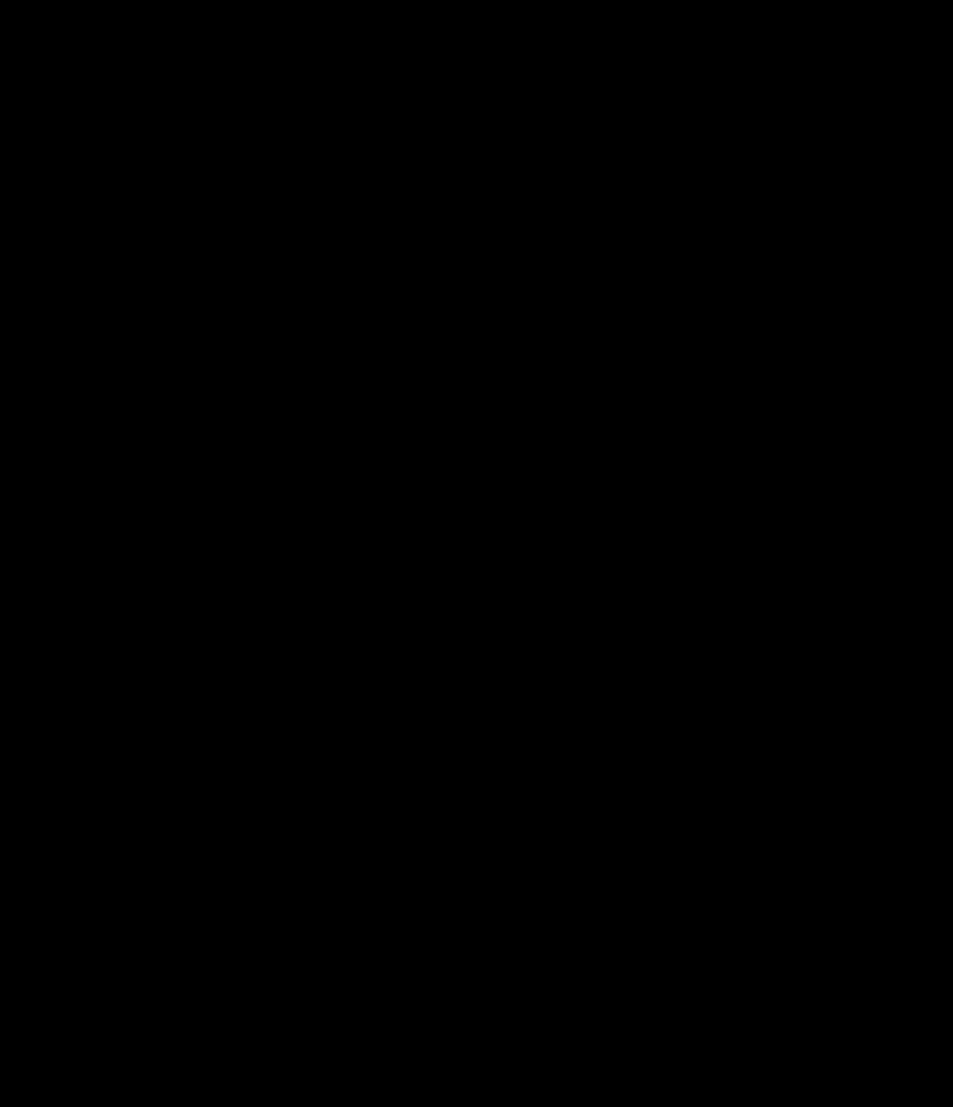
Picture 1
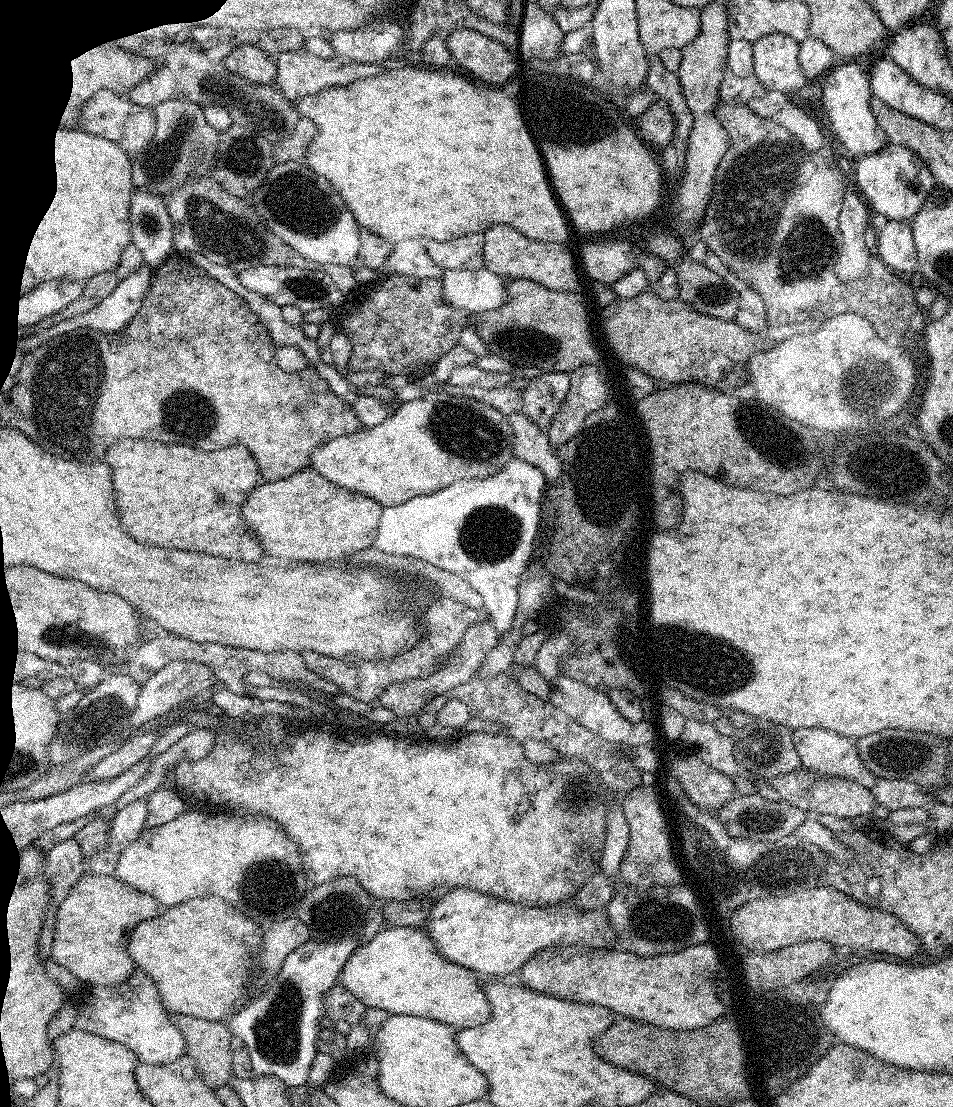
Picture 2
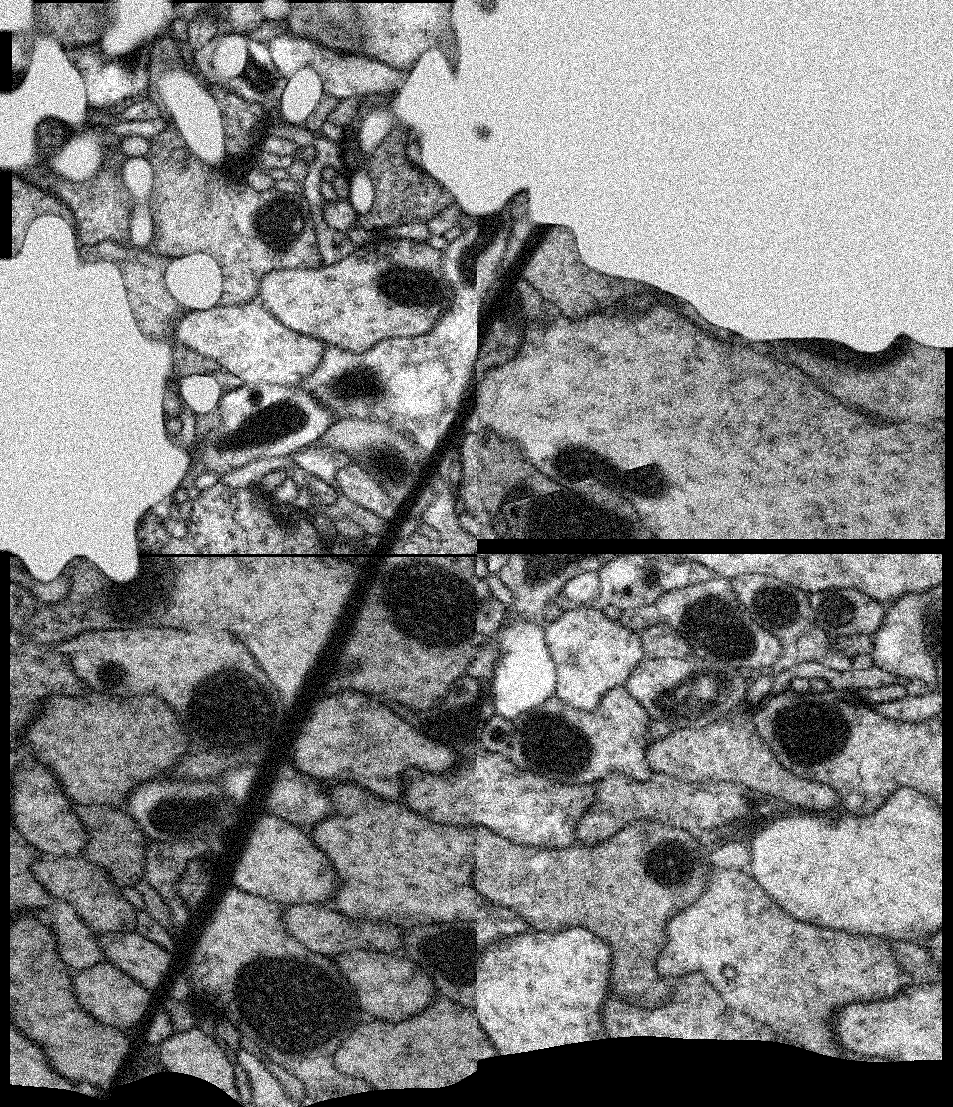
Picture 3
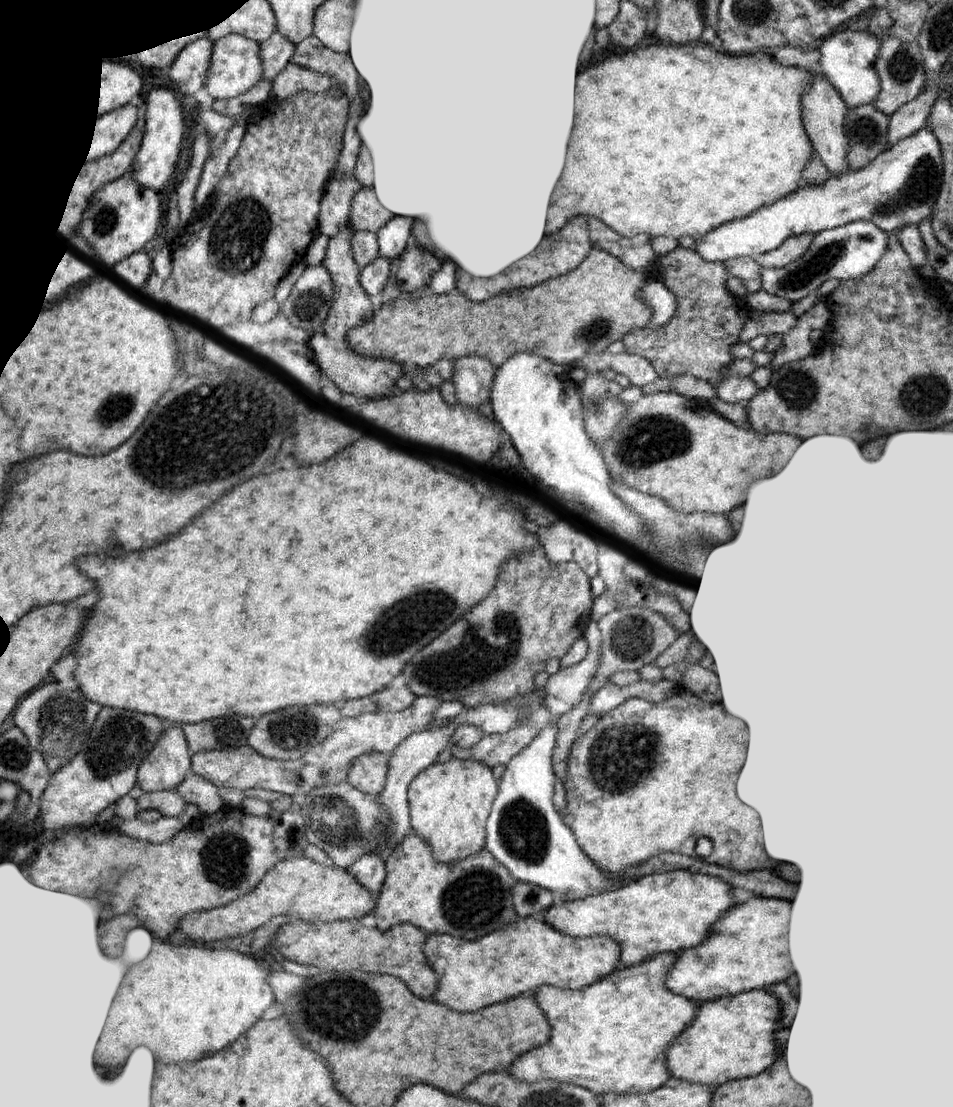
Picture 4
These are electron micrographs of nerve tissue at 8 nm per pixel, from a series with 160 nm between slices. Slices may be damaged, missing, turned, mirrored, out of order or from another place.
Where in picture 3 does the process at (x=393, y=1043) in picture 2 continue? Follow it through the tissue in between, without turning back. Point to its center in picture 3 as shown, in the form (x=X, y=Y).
(x=272, y=859)

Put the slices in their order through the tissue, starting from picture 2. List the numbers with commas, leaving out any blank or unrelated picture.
2, 4, 3

